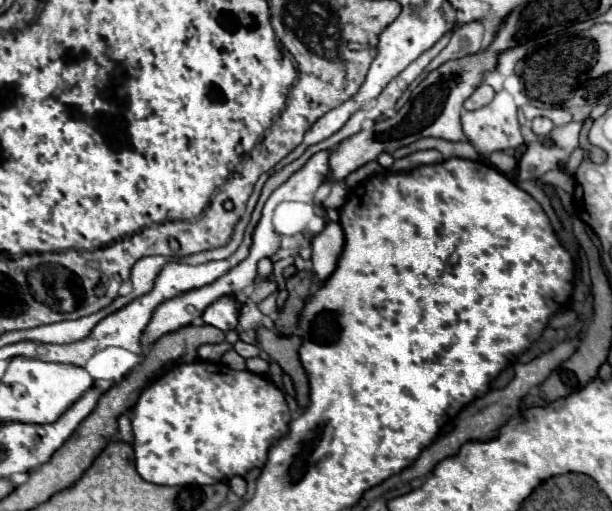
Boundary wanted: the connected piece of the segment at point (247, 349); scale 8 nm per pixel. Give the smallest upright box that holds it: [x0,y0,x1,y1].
[234,340,262,358]

